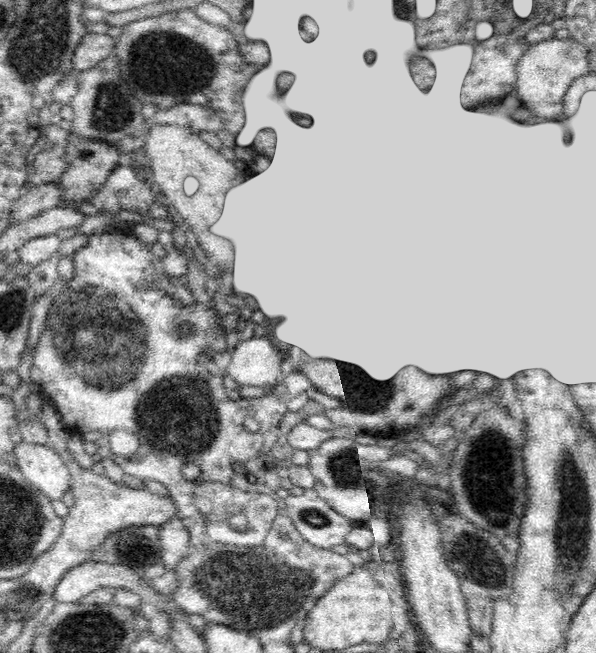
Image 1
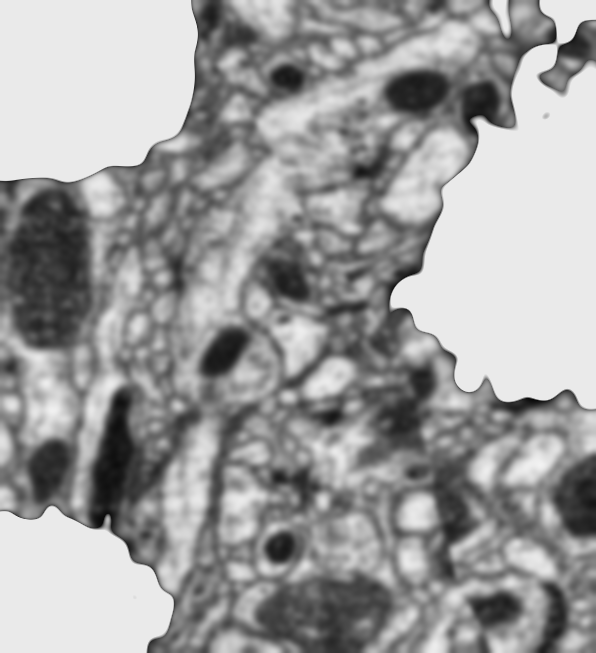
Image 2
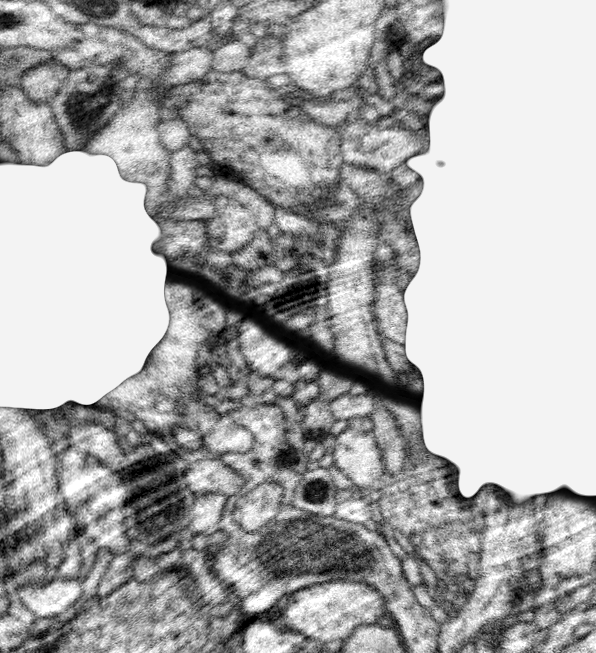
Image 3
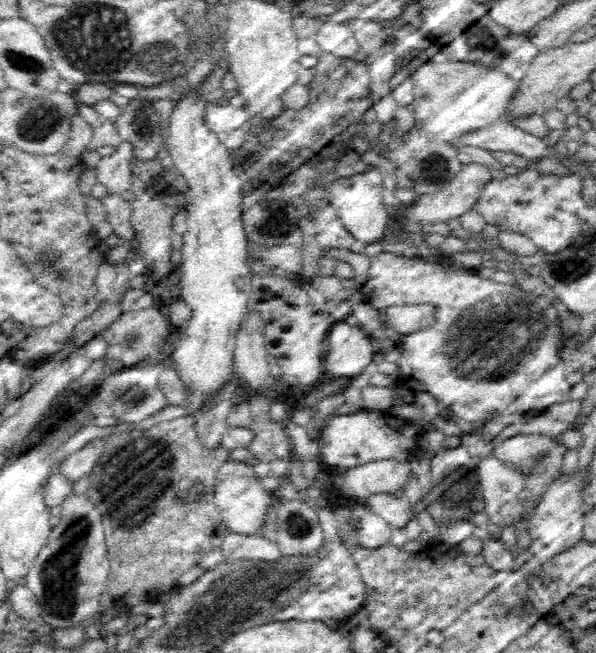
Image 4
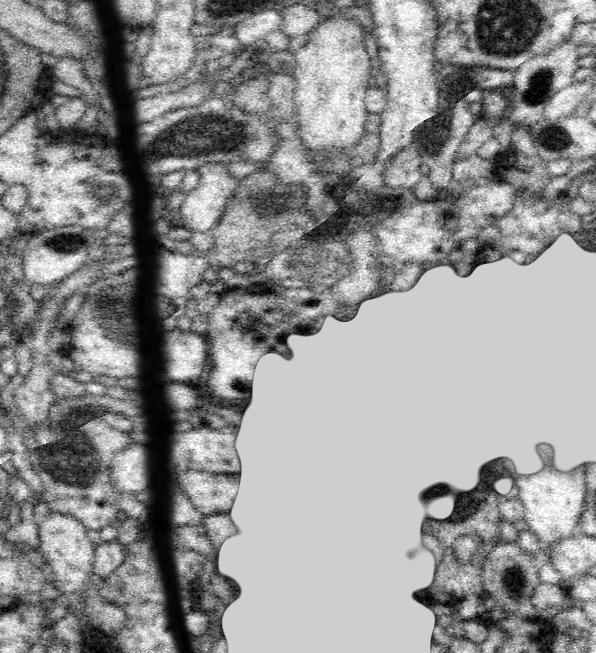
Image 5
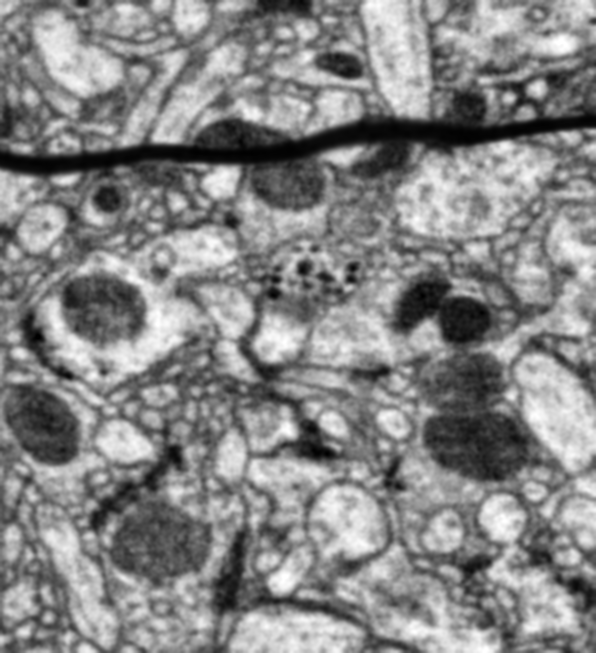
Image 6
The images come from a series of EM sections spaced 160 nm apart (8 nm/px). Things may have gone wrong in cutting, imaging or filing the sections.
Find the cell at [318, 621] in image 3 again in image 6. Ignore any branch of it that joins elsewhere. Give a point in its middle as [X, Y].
[270, 638]

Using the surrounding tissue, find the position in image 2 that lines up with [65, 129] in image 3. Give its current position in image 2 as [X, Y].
[496, 94]

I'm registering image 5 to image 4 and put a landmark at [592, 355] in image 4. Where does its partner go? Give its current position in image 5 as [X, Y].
[35, 343]

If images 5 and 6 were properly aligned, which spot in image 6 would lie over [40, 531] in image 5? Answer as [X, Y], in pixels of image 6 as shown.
[25, 517]

